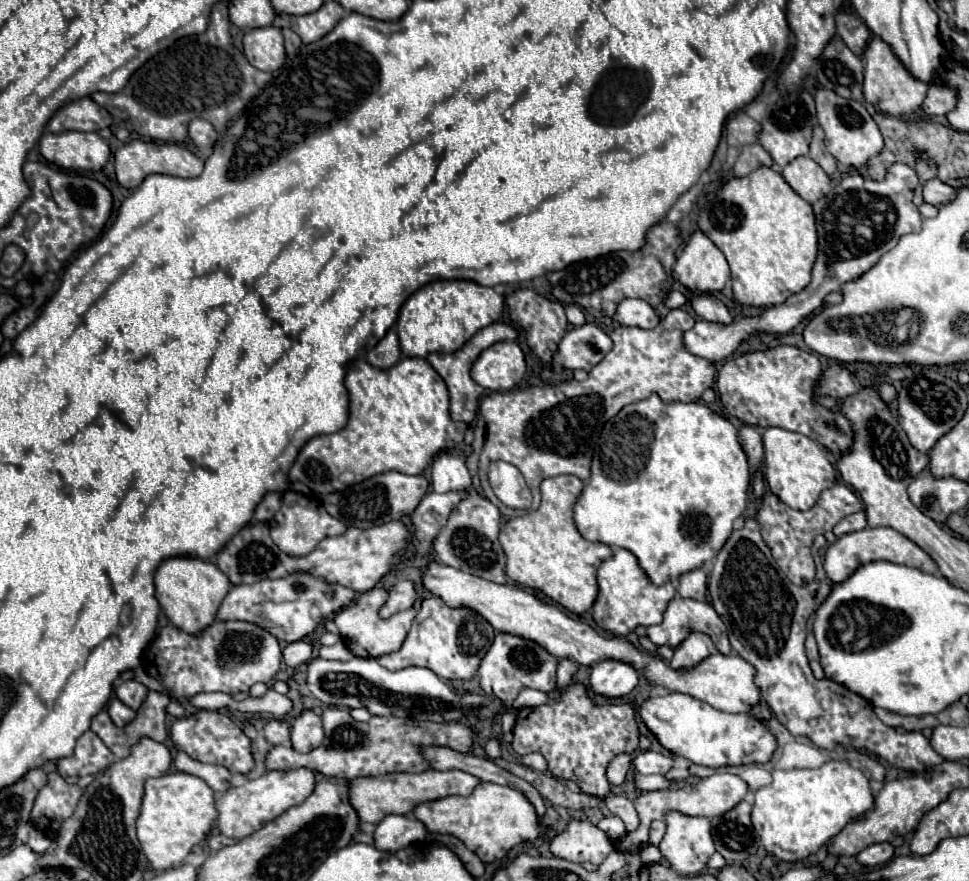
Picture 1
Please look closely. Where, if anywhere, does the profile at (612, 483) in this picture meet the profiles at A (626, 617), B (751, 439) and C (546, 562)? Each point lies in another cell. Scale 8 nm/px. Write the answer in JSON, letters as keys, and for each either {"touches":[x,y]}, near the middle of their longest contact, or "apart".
{"A":{"touches":[642,568]},"B":{"touches":[746,455]},"C":{"touches":[578,529]}}

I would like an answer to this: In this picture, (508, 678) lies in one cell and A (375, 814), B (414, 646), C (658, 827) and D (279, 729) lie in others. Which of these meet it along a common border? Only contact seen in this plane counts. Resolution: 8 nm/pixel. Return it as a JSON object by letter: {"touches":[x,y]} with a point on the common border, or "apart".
{"A":"apart","B":{"touches":[484,654]},"C":"apart","D":"apart"}

